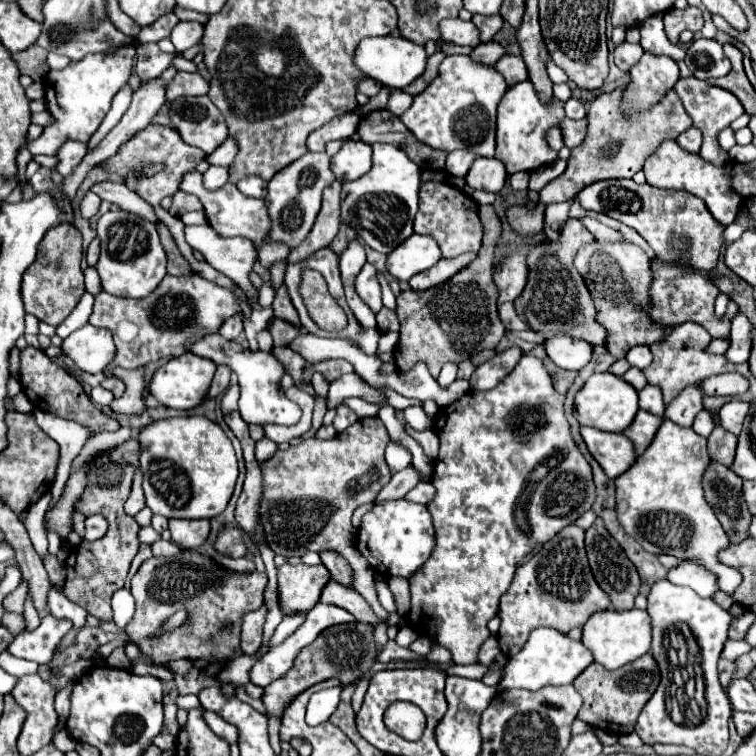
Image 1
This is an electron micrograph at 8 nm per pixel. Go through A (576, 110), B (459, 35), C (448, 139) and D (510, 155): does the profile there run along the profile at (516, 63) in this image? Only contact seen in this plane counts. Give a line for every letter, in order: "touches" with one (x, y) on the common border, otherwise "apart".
A: apart
B: apart
C: touches (501, 75)
D: touches (518, 82)

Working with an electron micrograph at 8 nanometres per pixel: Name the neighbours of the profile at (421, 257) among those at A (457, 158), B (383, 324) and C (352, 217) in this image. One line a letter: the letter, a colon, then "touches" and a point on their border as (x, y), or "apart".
A: apart
B: apart
C: touches (401, 242)

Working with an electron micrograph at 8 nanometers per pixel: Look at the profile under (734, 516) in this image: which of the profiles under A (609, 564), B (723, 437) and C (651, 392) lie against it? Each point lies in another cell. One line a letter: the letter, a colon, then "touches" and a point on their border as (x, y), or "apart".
A: apart
B: touches (722, 463)
C: apart

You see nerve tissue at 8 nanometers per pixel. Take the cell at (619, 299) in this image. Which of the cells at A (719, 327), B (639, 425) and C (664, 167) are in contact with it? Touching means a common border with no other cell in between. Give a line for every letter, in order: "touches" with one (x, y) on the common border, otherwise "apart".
A: touches (649, 298)
B: apart
C: apart

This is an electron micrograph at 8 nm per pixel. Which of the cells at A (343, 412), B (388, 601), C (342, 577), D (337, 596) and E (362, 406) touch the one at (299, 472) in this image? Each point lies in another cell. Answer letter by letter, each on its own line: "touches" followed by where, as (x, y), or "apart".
A: touches (348, 427)
B: touches (378, 598)
C: touches (346, 560)
D: touches (369, 605)
E: touches (368, 416)

